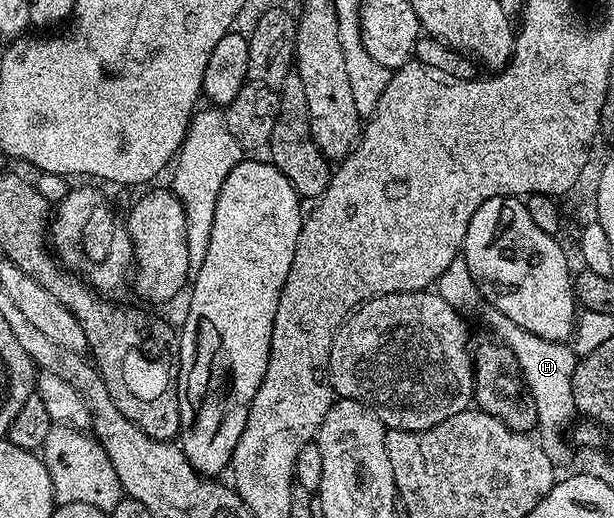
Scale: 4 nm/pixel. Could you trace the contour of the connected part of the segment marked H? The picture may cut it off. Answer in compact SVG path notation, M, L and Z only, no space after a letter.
M484 306L481 315L484 323L491 329L490 333L501 344L508 347L519 361L520 369L523 371L524 381L535 399L537 415L537 439L544 449L544 454L554 463L561 467L569 459L570 444L563 439L563 429L570 423L572 417L576 416L574 407L573 377L574 368L578 363L575 351L564 342L549 341L541 336L531 334L526 328L519 327L493 306Z

